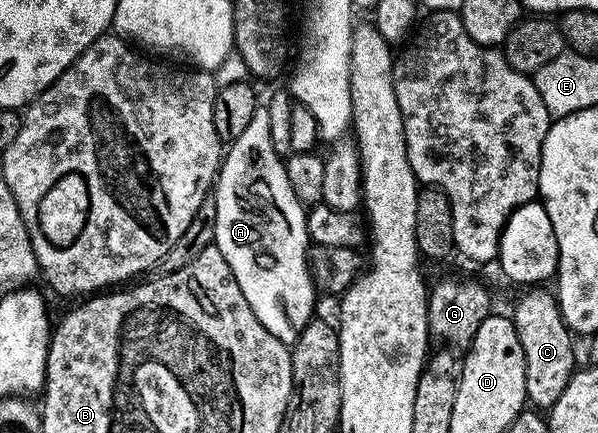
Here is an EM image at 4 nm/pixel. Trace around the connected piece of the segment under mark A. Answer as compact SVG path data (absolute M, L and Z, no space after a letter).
M259 107L256 115L248 122L248 128L240 134L240 139L229 142L222 158L222 167L218 170L218 180L212 190L212 200L216 203L216 235L213 245L218 248L220 255L228 259L228 267L232 267L232 275L236 275L236 283L240 283L240 291L244 291L244 299L248 299L248 307L256 311L256 319L276 335L287 347L293 346L294 340L304 331L306 324L315 316L314 313L314 295L316 296L316 286L313 275L310 273L310 248L312 242L310 232L306 226L307 206L299 201L297 195L292 191L292 183L288 183L288 171L286 162L272 145L272 131L268 131L268 111L265 107Z

